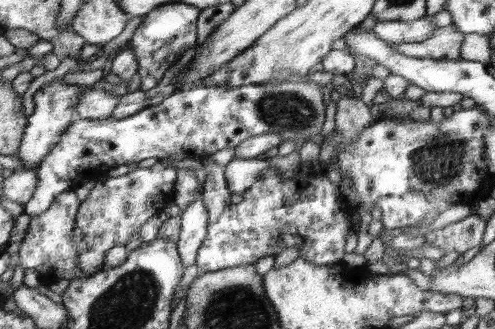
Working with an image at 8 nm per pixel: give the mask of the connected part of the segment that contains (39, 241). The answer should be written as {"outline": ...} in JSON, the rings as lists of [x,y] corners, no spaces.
{"outline":[[[74,189],[63,192],[52,203],[49,210],[40,216],[33,216],[21,248],[18,252],[23,269],[31,268],[45,279],[87,279],[90,274],[84,274],[80,268],[78,247],[73,241],[75,218],[82,202],[77,198]]]}

